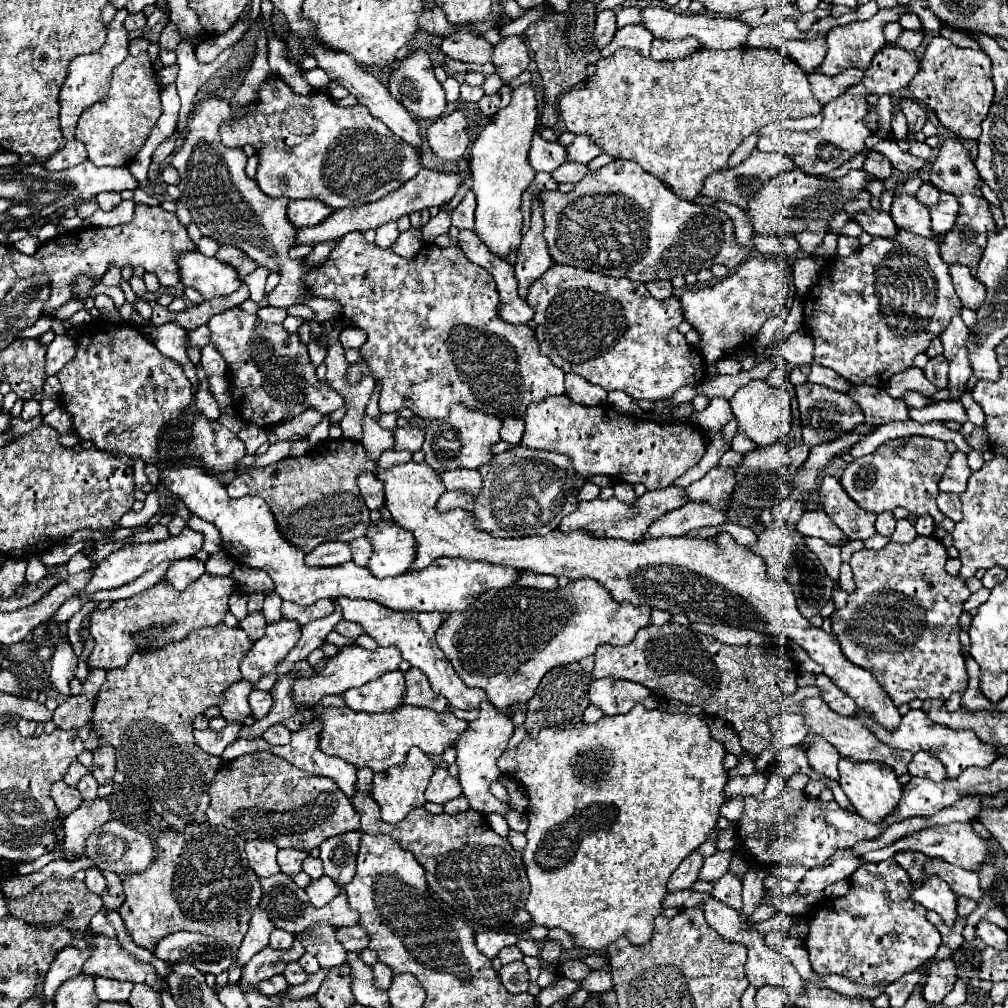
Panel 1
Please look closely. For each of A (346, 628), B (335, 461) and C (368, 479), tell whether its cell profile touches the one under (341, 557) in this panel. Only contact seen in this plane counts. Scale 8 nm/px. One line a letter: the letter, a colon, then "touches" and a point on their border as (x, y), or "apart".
A: apart
B: touches (327, 541)
C: apart

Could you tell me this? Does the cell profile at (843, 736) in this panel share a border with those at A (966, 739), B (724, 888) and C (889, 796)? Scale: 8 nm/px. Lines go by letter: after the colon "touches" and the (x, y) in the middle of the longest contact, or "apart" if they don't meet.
A: touches (881, 739)
B: apart
C: touches (872, 762)

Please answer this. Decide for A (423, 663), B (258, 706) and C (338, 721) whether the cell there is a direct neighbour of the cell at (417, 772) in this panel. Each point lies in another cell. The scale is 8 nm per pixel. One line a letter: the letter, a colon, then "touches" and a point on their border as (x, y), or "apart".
A: apart
B: apart
C: touches (404, 758)

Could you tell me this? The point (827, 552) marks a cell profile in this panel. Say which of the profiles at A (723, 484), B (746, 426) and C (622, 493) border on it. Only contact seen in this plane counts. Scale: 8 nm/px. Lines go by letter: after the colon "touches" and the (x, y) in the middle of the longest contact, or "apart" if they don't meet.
A: apart
B: apart
C: apart

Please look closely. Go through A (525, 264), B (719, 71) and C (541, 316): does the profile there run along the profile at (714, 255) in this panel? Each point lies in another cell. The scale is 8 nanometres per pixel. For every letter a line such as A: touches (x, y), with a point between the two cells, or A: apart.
A: touches (543, 229)
B: touches (655, 176)
C: touches (599, 272)

